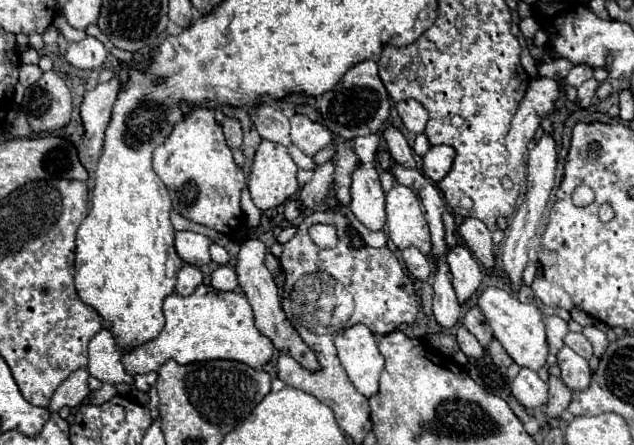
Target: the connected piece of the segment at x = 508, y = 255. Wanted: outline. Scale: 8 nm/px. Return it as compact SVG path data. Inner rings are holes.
M542 135L542 139L536 143L536 147L530 151L530 161L528 161L528 189L526 195L518 207L518 211L512 215L510 225L506 229L506 239L502 241L500 253L502 253L502 265L504 271L510 279L510 287L514 291L518 291L520 283L522 283L522 273L528 265L528 241L536 235L538 229L538 221L546 209L550 191L554 187L554 175L556 175L556 157L558 157L558 149L556 149L556 141L552 135Z

